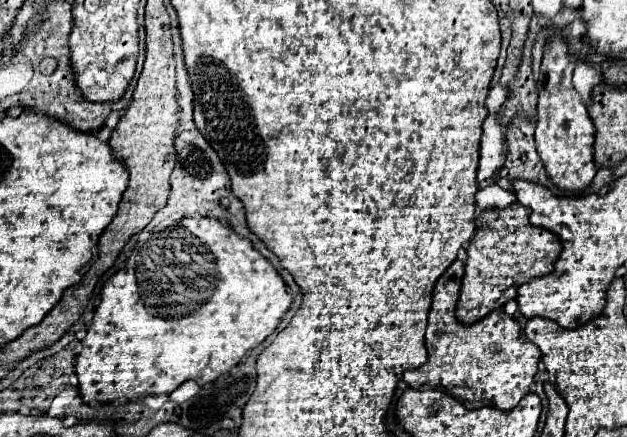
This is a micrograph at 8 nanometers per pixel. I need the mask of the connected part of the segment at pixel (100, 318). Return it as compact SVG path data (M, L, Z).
M184 218L176 226L170 226L166 230L144 232L140 236L140 242L136 244L136 248L132 250L126 266L122 270L118 270L104 284L100 306L96 308L94 320L88 326L86 338L82 340L82 352L76 358L76 376L78 376L78 390L82 394L82 400L90 404L90 402L112 402L112 400L120 400L120 398L134 400L134 398L148 396L148 394L170 394L184 380L194 380L200 386L204 386L206 382L216 380L220 374L226 374L232 366L236 366L242 360L242 356L248 350L252 350L260 342L264 342L266 336L270 336L276 330L276 326L280 324L280 320L286 314L286 310L290 308L290 304L292 304L292 296L288 294L286 284L284 284L282 276L276 272L276 268L258 250L252 248L250 240L238 236L232 228L224 226L216 218Z

